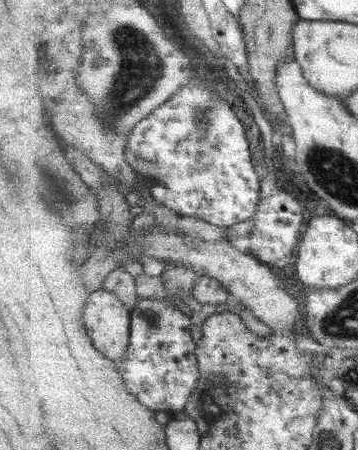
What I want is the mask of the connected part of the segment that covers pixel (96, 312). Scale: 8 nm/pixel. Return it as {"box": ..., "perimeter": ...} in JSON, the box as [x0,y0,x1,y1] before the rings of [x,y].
{"box":[84,289,131,363],"perimeter":[[[106,289],[92,292],[84,319],[93,344],[115,363],[125,358],[131,338],[131,309]]]}

